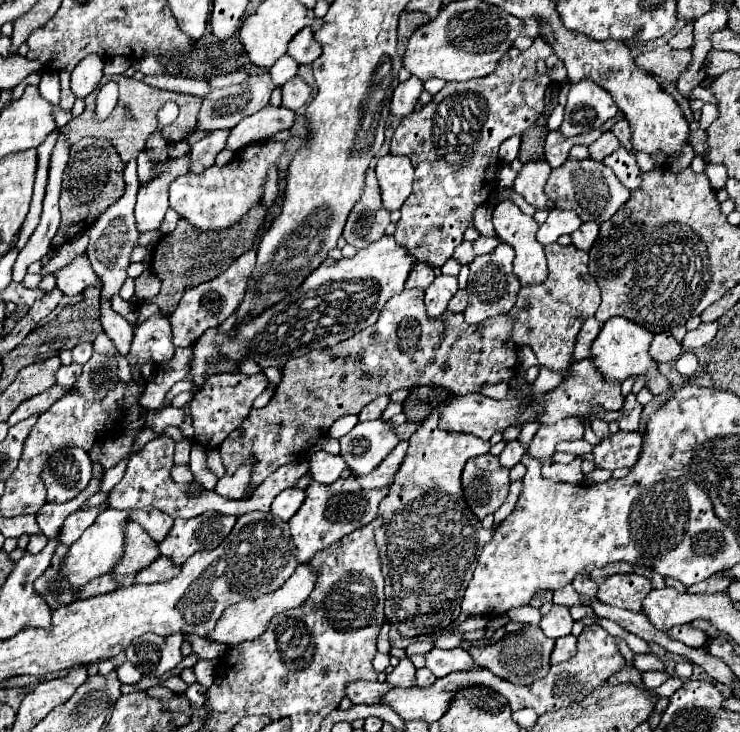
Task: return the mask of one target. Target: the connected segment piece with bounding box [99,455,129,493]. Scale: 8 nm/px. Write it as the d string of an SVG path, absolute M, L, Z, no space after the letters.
M127 455L123 461L119 461L113 469L107 469L107 471L105 471L103 481L101 481L101 487L99 487L99 493L109 493L109 491L121 481L123 471L125 471L125 465L127 465L127 459L129 459L129 455Z

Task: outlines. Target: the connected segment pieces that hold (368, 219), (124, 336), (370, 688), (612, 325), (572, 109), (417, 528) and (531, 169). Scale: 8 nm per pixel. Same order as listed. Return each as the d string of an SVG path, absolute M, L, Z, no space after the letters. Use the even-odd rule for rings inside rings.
M367 169L363 197L355 203L355 207L349 213L343 237L355 249L363 249L363 247L369 247L373 241L381 239L389 223L391 223L389 211L383 209L375 171Z
M101 297L101 323L103 323L103 331L115 343L119 353L123 353L129 359L131 371L135 373L135 377L141 377L135 369L135 359L129 355L129 345L133 339L133 325L125 317L115 313L111 307L111 301L103 301L103 297Z
M353 681L347 685L345 695L353 701L353 703L379 703L379 697L389 691L391 685L389 683L379 683L379 681Z
M611 317L607 323L603 323L597 339L593 341L591 357L595 359L597 369L603 373L603 377L607 381L625 381L631 375L647 373L647 389L653 395L661 395L671 389L671 383L657 371L655 361L647 353L651 339L653 339L653 333L635 325L633 321L629 321L625 317Z
M589 79L573 83L565 105L561 133L565 137L573 137L579 133L587 133L591 129L599 129L605 121L613 119L617 111L619 109L613 97L599 85L591 83Z
M439 408L434 409L425 423L411 435L403 465L399 473L395 473L393 483L387 485L389 493L381 501L377 513L377 517L383 519L383 525L375 531L375 543L379 545L379 559L383 565L383 577L387 581L385 619L393 623L403 637L435 635L459 617L461 597L475 571L479 553L493 537L493 529L483 529L481 521L471 513L461 489L461 471L465 461L487 453L491 443L475 435L441 431L438 423Z
M527 161L527 163L523 163L523 169L517 173L513 189L517 193L521 193L525 197L525 201L537 209L541 209L541 207L553 209L551 201L543 193L543 185L549 177L549 171L551 171L551 167L547 161Z

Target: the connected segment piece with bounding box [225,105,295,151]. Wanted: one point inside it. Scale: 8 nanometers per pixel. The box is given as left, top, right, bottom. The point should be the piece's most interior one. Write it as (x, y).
(270, 119)

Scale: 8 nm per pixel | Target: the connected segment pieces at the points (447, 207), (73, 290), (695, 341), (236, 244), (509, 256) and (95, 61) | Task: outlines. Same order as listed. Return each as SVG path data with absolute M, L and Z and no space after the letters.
M537 37L525 53L517 51L517 47L511 47L503 55L497 73L471 81L447 83L437 95L433 95L431 103L427 103L421 111L407 115L395 129L395 135L391 139L391 153L405 155L411 159L415 167L415 181L413 193L401 207L401 219L393 237L399 245L407 247L407 251L415 255L417 261L427 261L433 267L441 267L453 255L455 247L463 241L465 229L473 225L471 215L477 209L477 205L485 203L497 189L495 175L499 165L499 145L507 137L523 133L543 113L543 97L551 79L547 75L537 73L535 61L545 59L549 55L553 55L553 49L543 37Z
M85 253L77 255L69 265L59 269L55 273L55 277L57 277L57 289L61 289L69 297L73 297L73 295L85 291L87 287L99 283L99 277L91 269L91 263L87 261Z
M701 323L695 331L687 331L681 345L685 351L695 351L707 345L715 337L715 333L717 333L717 323Z
M255 203L255 207L251 207L249 213L239 223L231 225L231 229L225 229L223 233L199 233L195 225L179 219L175 231L161 237L151 257L151 269L161 279L159 295L145 301L131 297L129 303L135 307L141 307L143 303L155 303L163 311L163 315L171 315L177 309L177 303L187 287L211 281L213 277L223 273L241 253L249 251L255 245L257 229L263 223L263 219L265 219L265 207L261 203Z
M499 243L495 251L475 257L475 261L471 263L471 273L469 273L469 283L467 283L469 305L463 311L467 323L481 323L487 317L507 313L515 305L521 285L513 273L513 257L515 253L511 253L511 245L503 245L503 243Z
M87 55L71 73L71 91L77 99L85 99L97 89L103 77L103 59L99 55Z

